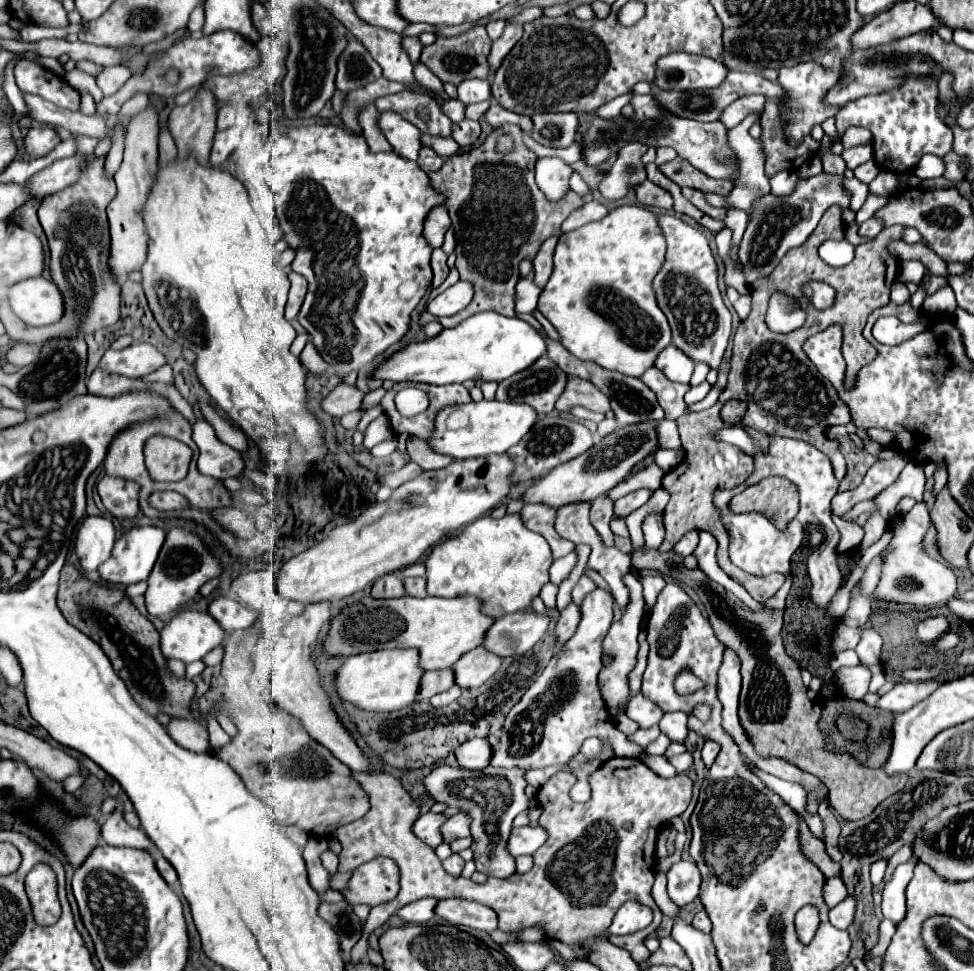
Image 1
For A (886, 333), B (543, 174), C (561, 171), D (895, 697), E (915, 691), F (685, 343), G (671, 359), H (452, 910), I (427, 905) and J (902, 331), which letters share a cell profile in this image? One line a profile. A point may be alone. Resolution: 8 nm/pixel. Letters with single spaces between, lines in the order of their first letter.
A J
B C
D E
F
G
H
I

